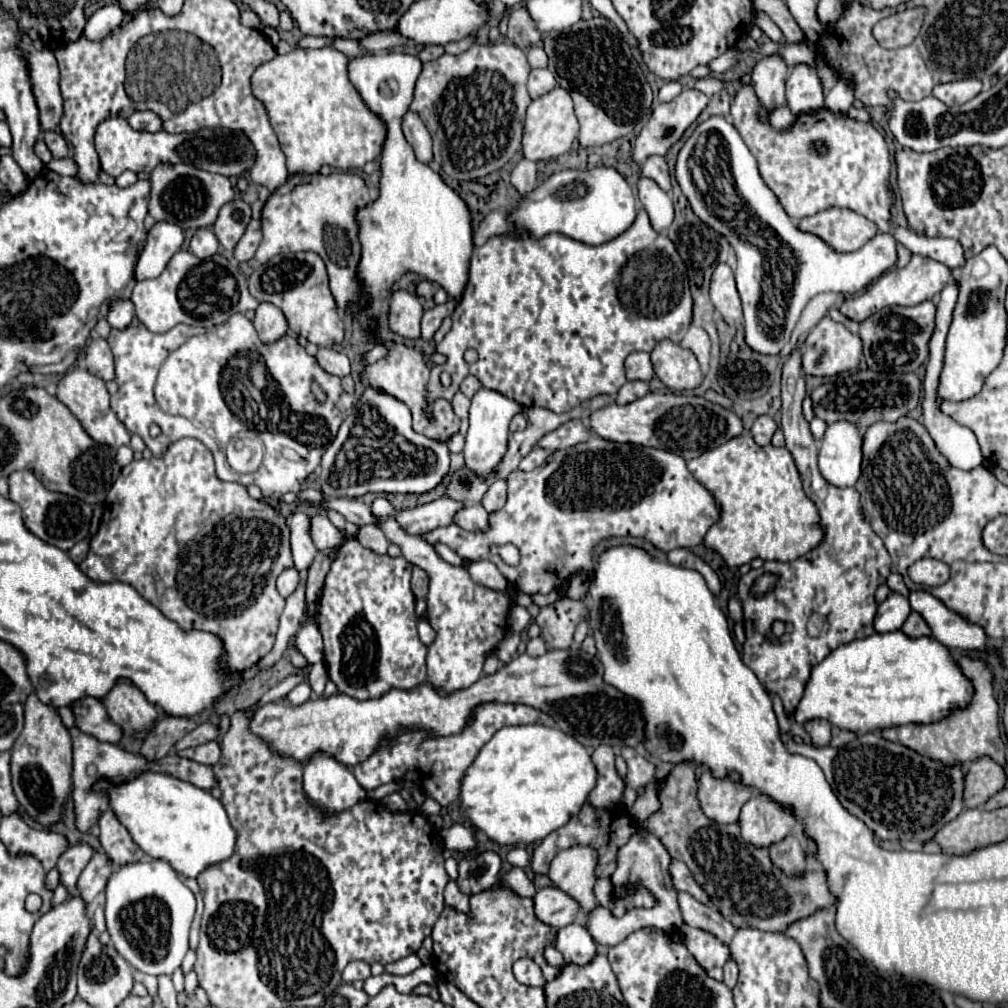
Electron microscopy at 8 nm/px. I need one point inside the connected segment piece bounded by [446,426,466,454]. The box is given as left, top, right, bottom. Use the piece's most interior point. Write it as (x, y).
(456, 444)

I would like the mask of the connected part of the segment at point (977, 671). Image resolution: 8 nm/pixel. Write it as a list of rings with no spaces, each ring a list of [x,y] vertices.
[[[962,656],[958,658],[958,666],[962,674],[970,680],[974,686],[974,694],[968,706],[952,710],[948,716],[930,722],[930,724],[904,724],[896,728],[884,728],[882,736],[886,740],[898,740],[900,744],[912,748],[918,754],[930,756],[934,760],[942,760],[944,764],[954,764],[954,762],[968,762],[976,760],[980,756],[990,756],[998,760],[998,764],[1004,764],[1004,742],[1000,740],[1000,730],[998,730],[998,704],[992,694],[992,674],[986,670],[986,666],[980,660]]]

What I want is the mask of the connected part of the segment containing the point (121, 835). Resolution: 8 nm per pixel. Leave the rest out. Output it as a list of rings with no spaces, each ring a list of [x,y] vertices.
[[[106,810],[100,816],[98,826],[100,826],[100,844],[114,864],[128,864],[138,860],[140,848],[134,844],[132,836],[126,832],[126,828],[120,824],[120,820],[114,816],[112,810]]]

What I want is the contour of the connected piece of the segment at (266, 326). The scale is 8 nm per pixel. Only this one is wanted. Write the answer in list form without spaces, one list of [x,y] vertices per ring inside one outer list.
[[[262,302],[256,308],[254,328],[256,328],[262,342],[274,344],[274,342],[278,342],[280,338],[284,338],[288,334],[288,320],[286,320],[286,316],[280,308],[276,308],[274,304]]]

